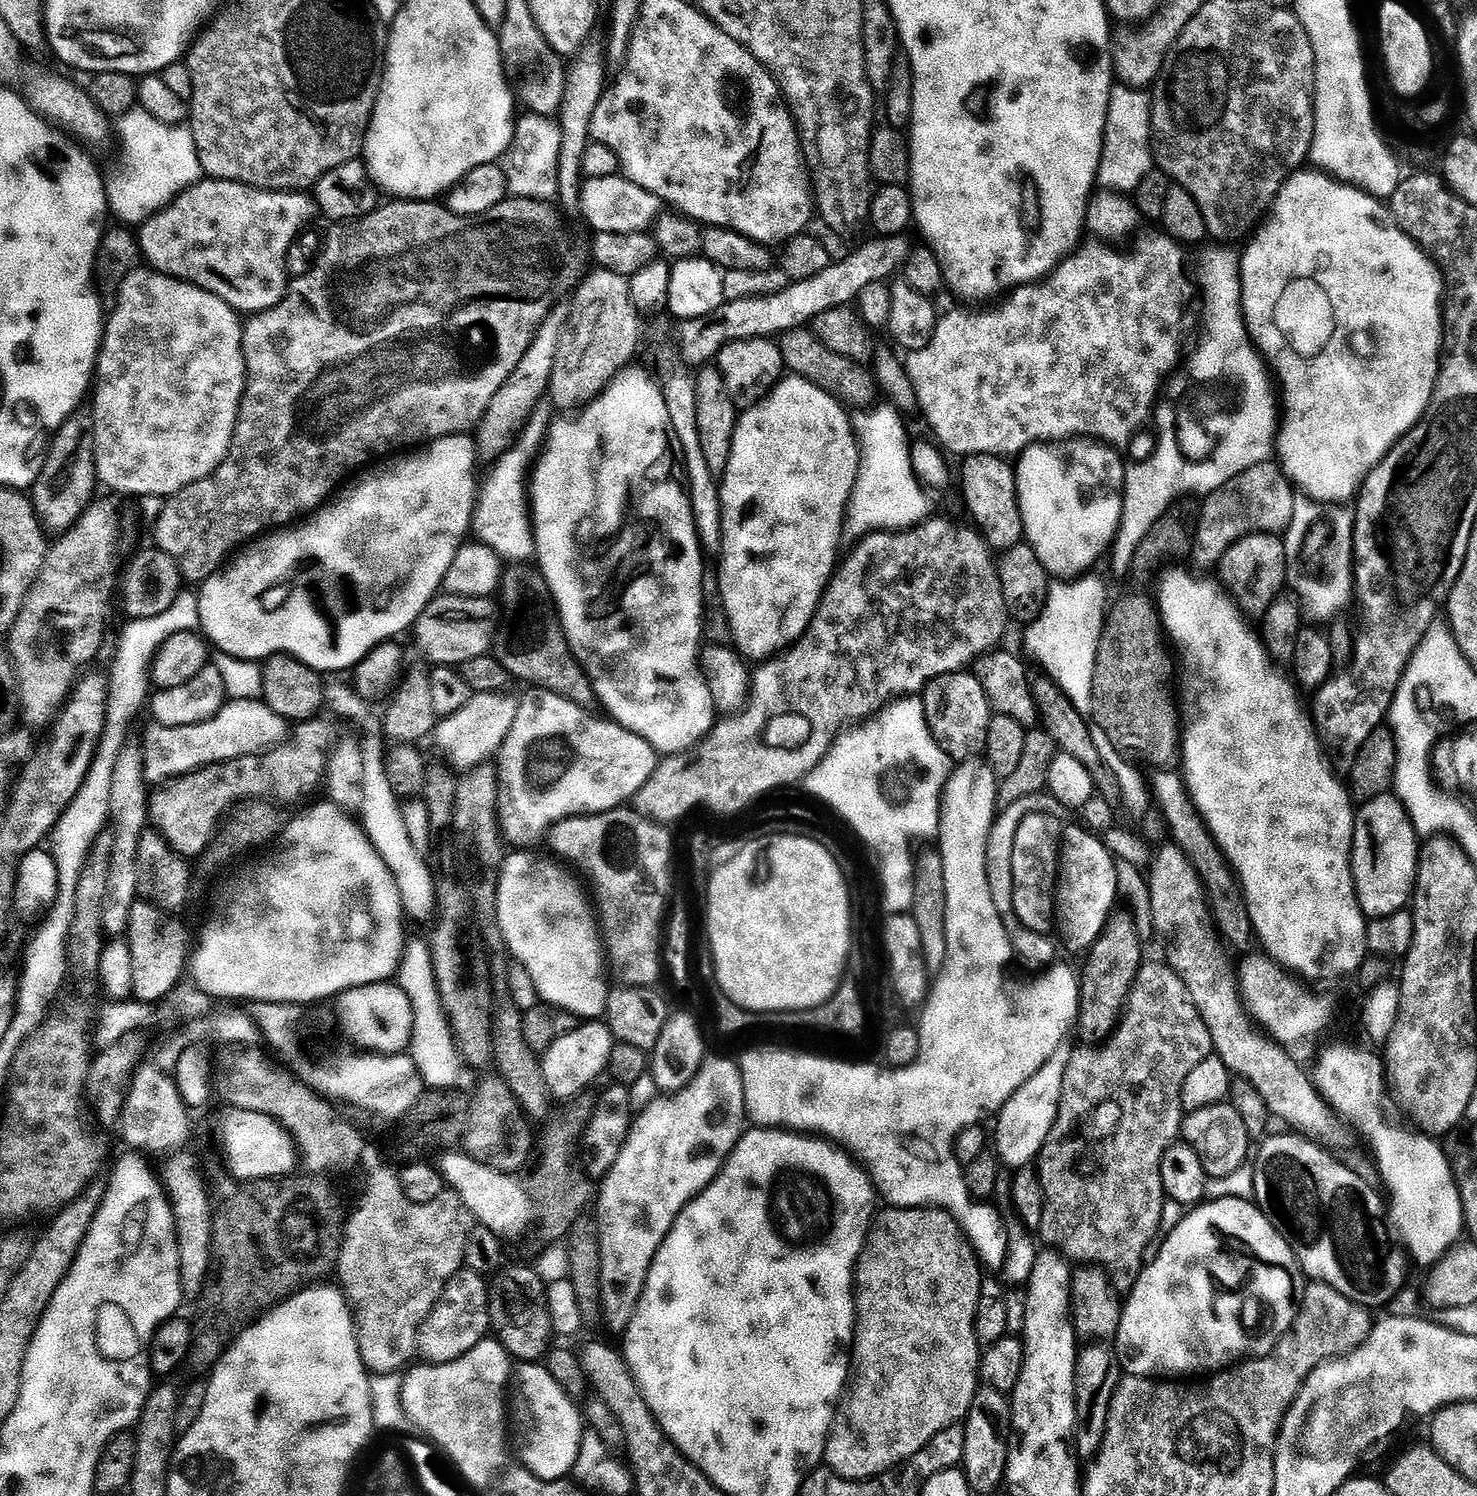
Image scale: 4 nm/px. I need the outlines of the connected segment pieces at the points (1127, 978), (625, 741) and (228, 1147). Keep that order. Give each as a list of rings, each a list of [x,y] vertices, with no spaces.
[[[1123,906],[1117,907],[1108,915],[1104,935],[1096,939],[1096,945],[1083,957],[1085,972],[1079,973],[1080,1014],[1078,1028],[1084,1032],[1094,1032],[1097,1028],[1109,1033],[1119,1021],[1125,1007],[1132,983],[1136,980],[1136,971],[1145,963],[1145,945],[1141,943],[1138,926],[1133,913]]]
[[[532,688],[525,694],[516,705],[516,717],[514,718],[514,726],[510,730],[510,734],[504,740],[504,746],[498,753],[498,775],[499,775],[499,796],[497,798],[496,807],[498,816],[550,816],[555,815],[557,818],[567,814],[595,814],[601,811],[608,811],[611,808],[618,808],[627,805],[638,793],[640,788],[647,782],[650,775],[649,768],[655,765],[658,760],[656,749],[651,748],[643,738],[638,734],[629,732],[626,728],[619,726],[613,727],[607,719],[599,720],[596,716],[588,713],[587,707],[570,702],[566,698],[562,698],[553,692],[547,692],[541,688]]]
[[[238,1104],[228,1106],[217,1114],[214,1134],[231,1174],[243,1183],[289,1175],[294,1160],[296,1164],[296,1147],[285,1128],[267,1115],[242,1110]]]

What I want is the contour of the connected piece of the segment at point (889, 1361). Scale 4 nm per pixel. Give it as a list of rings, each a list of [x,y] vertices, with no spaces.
[[[888,1206],[873,1219],[872,1229],[868,1232],[868,1240],[864,1243],[864,1249],[860,1255],[860,1261],[856,1263],[856,1271],[854,1273],[854,1299],[856,1301],[856,1331],[849,1355],[849,1370],[848,1380],[845,1384],[844,1394],[840,1398],[839,1404],[836,1406],[836,1416],[832,1419],[832,1429],[828,1435],[828,1441],[824,1443],[824,1458],[823,1463],[832,1471],[838,1473],[844,1480],[870,1480],[873,1476],[880,1476],[883,1472],[893,1471],[897,1466],[904,1463],[914,1454],[918,1454],[922,1450],[922,1446],[926,1446],[930,1442],[930,1438],[934,1438],[942,1430],[946,1430],[946,1426],[951,1424],[959,1424],[965,1419],[968,1411],[964,1408],[964,1346],[974,1346],[975,1334],[975,1320],[976,1311],[978,1310],[979,1300],[982,1295],[980,1289],[980,1272],[982,1273],[982,1265],[977,1257],[976,1251],[972,1248],[972,1243],[968,1241],[967,1236],[964,1235],[964,1230],[960,1223],[945,1212],[943,1208],[935,1206],[925,1206],[923,1208],[897,1208],[895,1206]]]

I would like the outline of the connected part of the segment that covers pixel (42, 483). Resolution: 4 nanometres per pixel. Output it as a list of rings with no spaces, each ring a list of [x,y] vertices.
[[[68,440],[65,444],[53,443],[50,454],[45,455],[44,465],[30,489],[32,504],[35,505],[36,513],[49,533],[67,532],[97,495],[98,481],[94,457],[88,450],[76,452],[79,448],[80,444],[76,440]]]

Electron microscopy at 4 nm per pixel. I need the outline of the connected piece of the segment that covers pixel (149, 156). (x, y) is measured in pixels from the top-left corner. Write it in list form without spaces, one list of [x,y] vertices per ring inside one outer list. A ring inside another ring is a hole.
[[[136,106],[115,121],[114,136],[120,139],[120,161],[112,173],[107,173],[108,211],[124,226],[139,226],[148,221],[149,216],[164,209],[180,192],[202,179],[198,150],[194,146],[191,127],[167,124],[154,118],[154,114]]]

